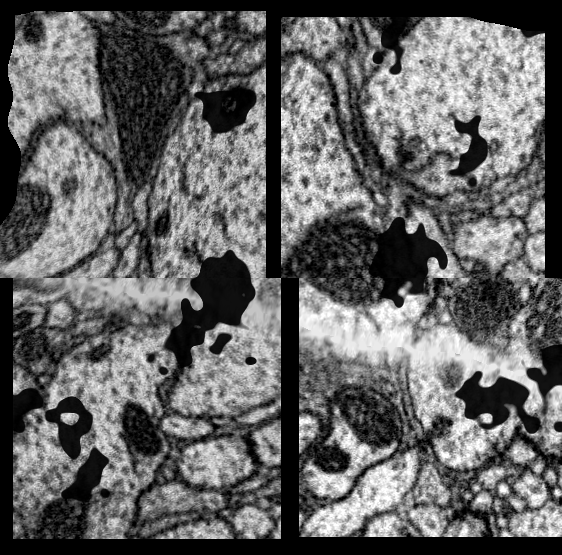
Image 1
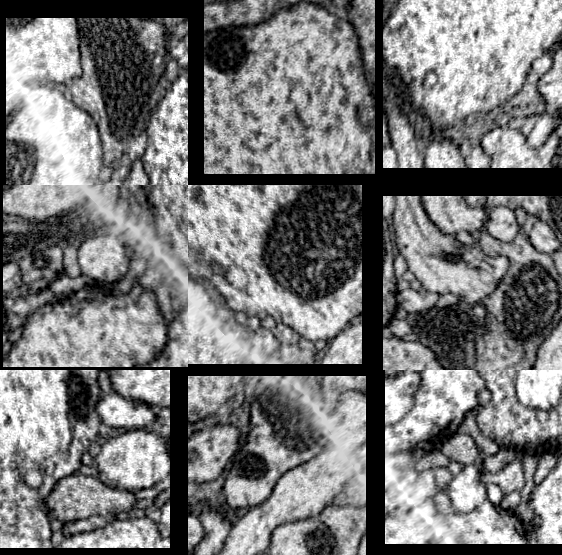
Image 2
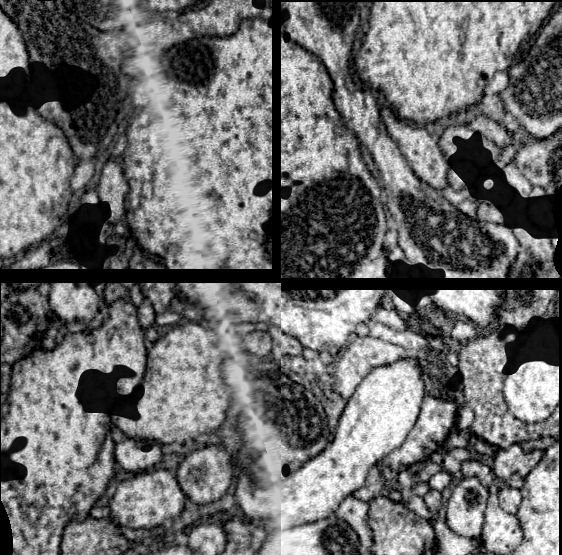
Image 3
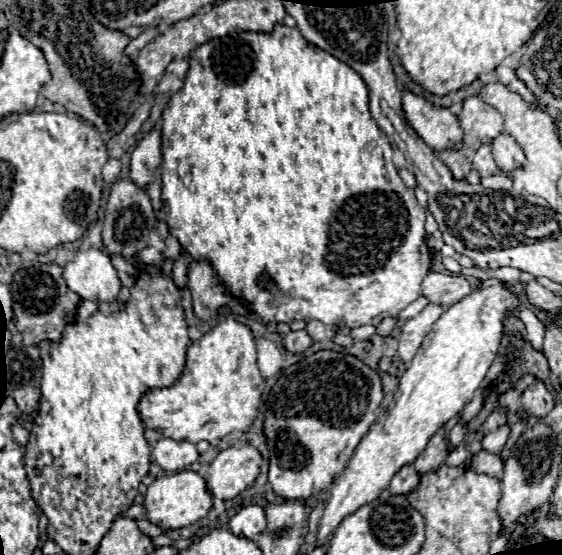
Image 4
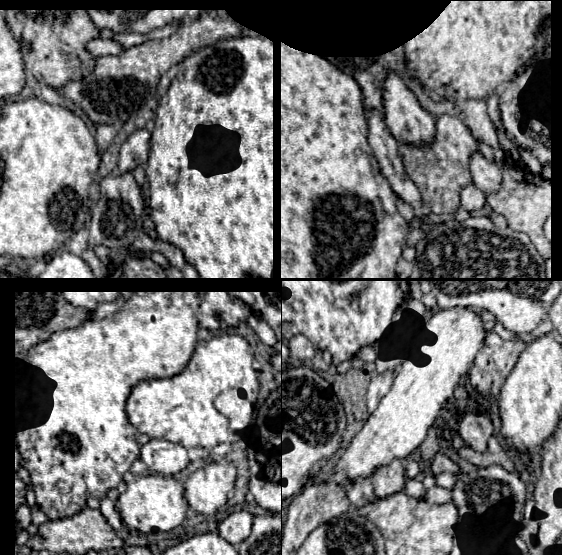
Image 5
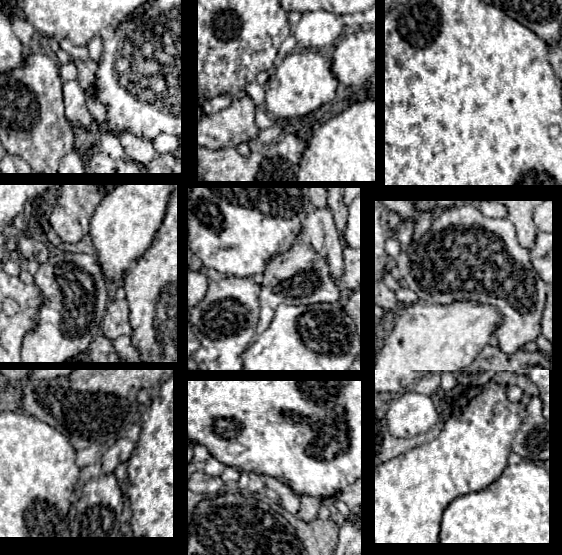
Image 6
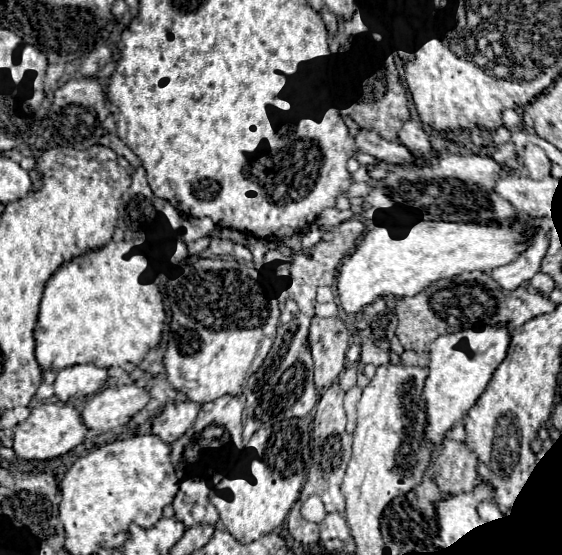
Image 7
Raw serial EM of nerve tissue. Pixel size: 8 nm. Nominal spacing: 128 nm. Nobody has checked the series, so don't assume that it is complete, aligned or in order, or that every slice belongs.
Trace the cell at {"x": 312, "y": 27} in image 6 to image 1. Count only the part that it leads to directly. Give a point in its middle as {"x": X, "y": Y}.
{"x": 176, "y": 426}

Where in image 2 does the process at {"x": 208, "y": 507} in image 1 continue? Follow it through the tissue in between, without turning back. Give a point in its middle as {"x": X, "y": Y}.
{"x": 76, "y": 498}

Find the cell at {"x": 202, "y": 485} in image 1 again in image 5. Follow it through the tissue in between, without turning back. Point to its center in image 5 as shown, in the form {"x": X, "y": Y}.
{"x": 156, "y": 504}

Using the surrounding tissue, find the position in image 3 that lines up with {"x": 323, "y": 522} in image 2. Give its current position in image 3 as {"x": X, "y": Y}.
{"x": 344, "y": 524}

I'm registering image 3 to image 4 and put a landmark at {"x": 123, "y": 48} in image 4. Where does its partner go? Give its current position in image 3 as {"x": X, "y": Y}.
{"x": 93, "y": 47}

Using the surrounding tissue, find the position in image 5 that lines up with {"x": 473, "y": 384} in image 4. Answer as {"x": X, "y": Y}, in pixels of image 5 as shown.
{"x": 422, "y": 435}

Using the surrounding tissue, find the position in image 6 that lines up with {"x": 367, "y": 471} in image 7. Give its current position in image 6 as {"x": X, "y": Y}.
{"x": 41, "y": 338}

